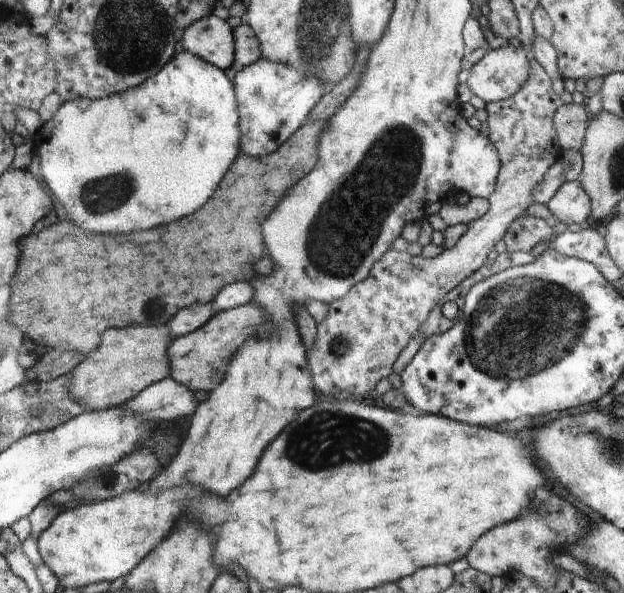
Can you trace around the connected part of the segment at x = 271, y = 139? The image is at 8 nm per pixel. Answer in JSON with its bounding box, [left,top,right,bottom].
[234,58,330,157]

